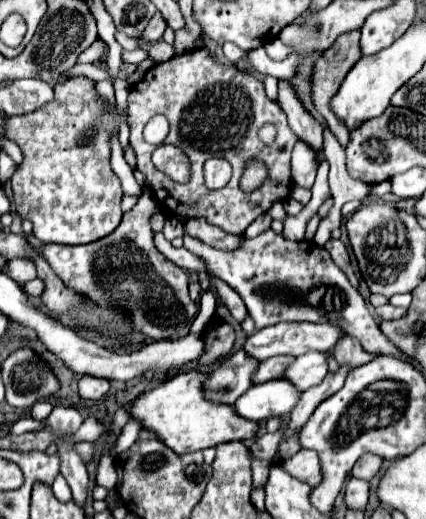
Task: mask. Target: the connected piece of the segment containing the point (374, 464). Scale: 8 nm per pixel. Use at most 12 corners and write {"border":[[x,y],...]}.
{"border":[[364,454],[352,476],[370,480],[380,470],[382,458]]}

